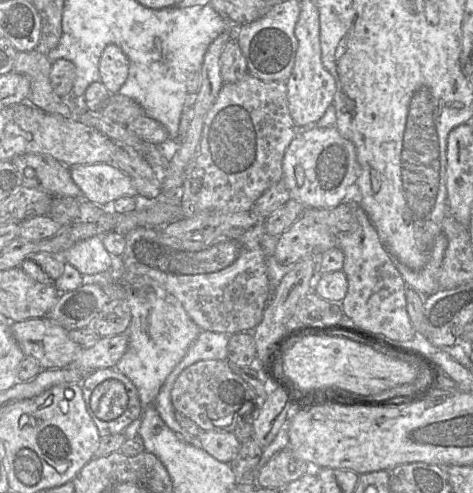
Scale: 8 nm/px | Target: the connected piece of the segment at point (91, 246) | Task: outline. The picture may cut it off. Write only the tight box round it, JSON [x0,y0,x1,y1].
[60,236,114,277]

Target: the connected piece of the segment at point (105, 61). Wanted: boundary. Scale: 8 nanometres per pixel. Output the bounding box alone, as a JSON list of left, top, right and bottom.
[99,44,129,94]

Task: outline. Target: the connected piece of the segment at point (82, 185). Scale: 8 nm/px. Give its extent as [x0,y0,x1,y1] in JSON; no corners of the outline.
[69,164,138,207]

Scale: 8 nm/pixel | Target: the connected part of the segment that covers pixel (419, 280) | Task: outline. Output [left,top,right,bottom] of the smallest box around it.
[394,234,448,296]

